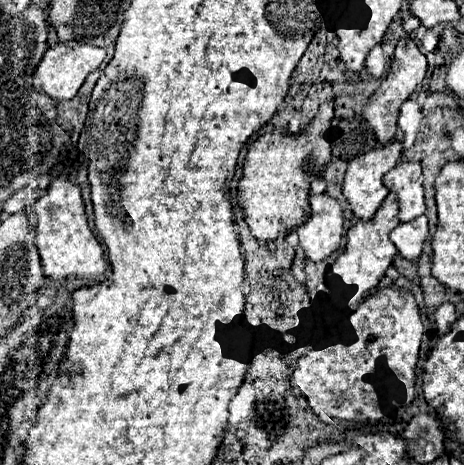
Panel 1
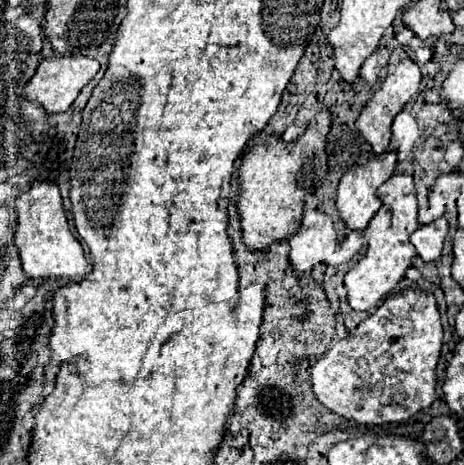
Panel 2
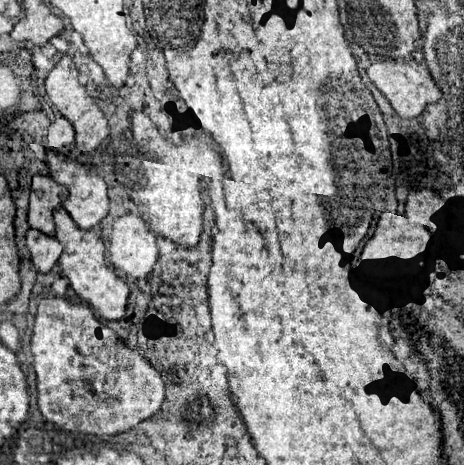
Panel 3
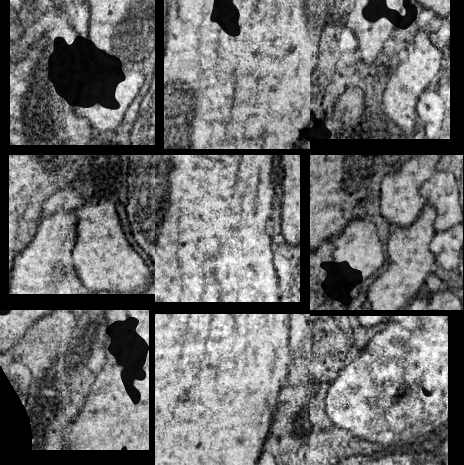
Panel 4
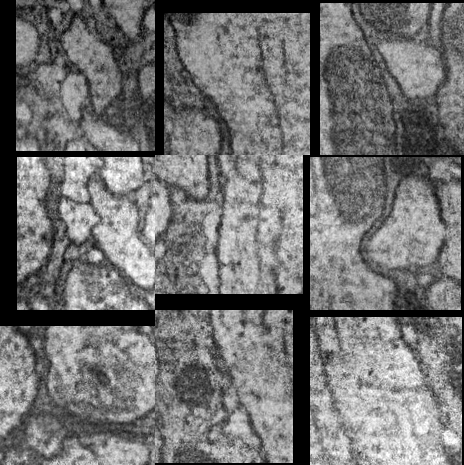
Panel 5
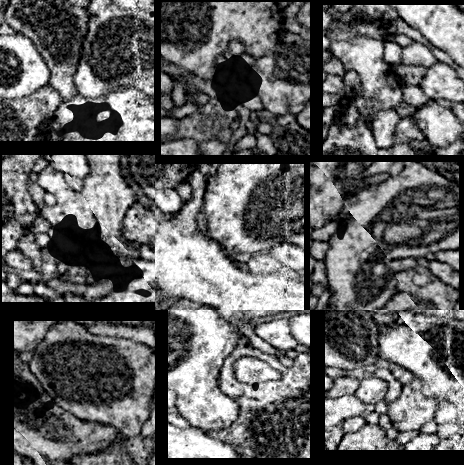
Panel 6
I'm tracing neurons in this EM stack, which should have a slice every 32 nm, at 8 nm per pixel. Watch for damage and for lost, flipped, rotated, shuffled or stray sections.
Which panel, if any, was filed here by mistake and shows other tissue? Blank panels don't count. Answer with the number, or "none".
6

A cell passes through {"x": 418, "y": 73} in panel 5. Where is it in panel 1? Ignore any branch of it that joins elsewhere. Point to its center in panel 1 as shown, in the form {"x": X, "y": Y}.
{"x": 63, "y": 70}

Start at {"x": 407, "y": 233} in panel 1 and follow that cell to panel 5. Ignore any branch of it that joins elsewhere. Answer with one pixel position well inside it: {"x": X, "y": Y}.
{"x": 79, "y": 219}

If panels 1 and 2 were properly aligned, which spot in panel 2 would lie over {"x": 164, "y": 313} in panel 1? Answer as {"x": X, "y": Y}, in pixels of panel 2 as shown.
{"x": 143, "y": 311}

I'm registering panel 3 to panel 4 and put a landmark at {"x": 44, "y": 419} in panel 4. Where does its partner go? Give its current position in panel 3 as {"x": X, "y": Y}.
{"x": 458, "y": 401}

